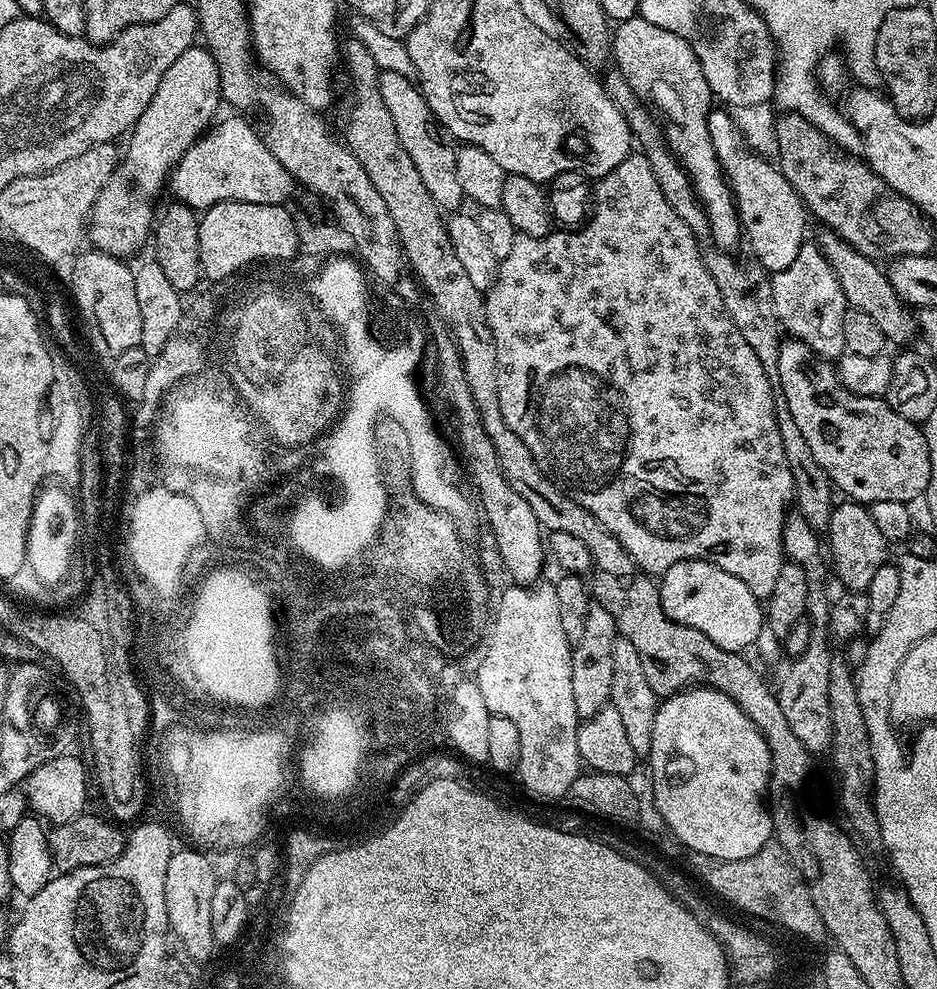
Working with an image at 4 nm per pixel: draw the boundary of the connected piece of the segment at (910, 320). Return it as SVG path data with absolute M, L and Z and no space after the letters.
M824 230L821 233L821 236L818 237L818 243L842 286L849 308L862 310L862 314L869 316L878 326L878 330L882 330L885 341L889 345L911 345L908 343L914 338L917 339L918 324L909 305L900 300L894 286L890 286L887 271L877 261L871 260L869 256L863 256L861 252L851 248L837 232Z

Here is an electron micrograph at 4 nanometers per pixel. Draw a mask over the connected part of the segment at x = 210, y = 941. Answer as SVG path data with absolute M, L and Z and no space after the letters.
M181 847L173 851L170 866L166 866L166 906L168 927L171 935L180 939L184 952L192 960L208 960L212 951L217 951L214 933L211 930L210 902L218 881L216 868L203 851Z

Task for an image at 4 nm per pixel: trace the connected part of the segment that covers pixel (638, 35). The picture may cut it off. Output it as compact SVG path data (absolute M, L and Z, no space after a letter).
M637 14L615 25L610 56L615 71L621 72L632 85L636 97L660 110L659 115L666 121L663 130L668 149L686 170L692 189L704 207L711 239L716 239L721 249L732 250L742 240L740 215L736 212L736 197L732 195L732 186L714 150L714 142L710 142L708 116L714 111L714 97L694 50L685 39L646 22L646 18Z

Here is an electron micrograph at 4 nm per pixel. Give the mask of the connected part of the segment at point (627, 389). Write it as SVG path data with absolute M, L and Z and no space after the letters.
M629 154L622 162L618 162L618 166L614 166L614 170L610 170L605 176L599 177L595 181L594 211L583 226L577 227L575 230L553 230L542 238L517 235L510 254L506 254L506 258L499 261L496 279L492 287L487 289L484 297L486 322L490 326L490 334L494 334L496 343L498 406L502 406L502 418L506 418L506 426L510 426L510 430L514 430L514 434L518 434L518 438L526 444L526 450L530 450L530 454L541 472L549 476L570 498L574 498L574 502L578 502L578 506L590 510L590 514L594 514L594 518L598 518L598 522L602 522L602 526L606 526L606 530L610 530L610 534L614 534L614 538L618 538L618 542L622 542L622 546L628 551L630 558L634 558L634 562L641 570L649 574L662 574L666 570L670 570L670 566L683 560L705 560L726 570L726 574L734 574L734 578L746 582L748 596L764 602L767 601L770 590L774 590L778 570L782 570L782 566L786 562L782 546L782 530L784 529L784 517L789 515L790 505L794 500L792 475L790 466L786 462L786 450L782 450L782 434L778 434L777 397L774 395L774 385L766 378L766 370L762 370L762 362L758 362L758 357L755 356L754 350L750 350L746 338L742 338L738 326L734 326L724 305L722 294L718 290L710 270L706 270L704 252L696 244L699 244L698 237L690 230L690 226L686 226L686 222L682 218L678 218L678 214L674 214L670 202L666 202L666 198L662 194L662 186L658 186L658 178L654 178L654 170L643 154Z

